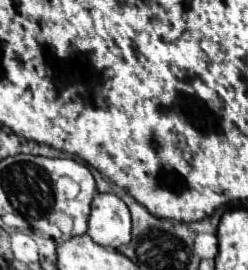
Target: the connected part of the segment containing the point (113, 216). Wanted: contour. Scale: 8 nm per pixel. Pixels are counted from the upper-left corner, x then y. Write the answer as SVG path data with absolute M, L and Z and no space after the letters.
M96 194L88 220L88 236L110 248L120 248L130 242L132 218L124 200L116 194Z

